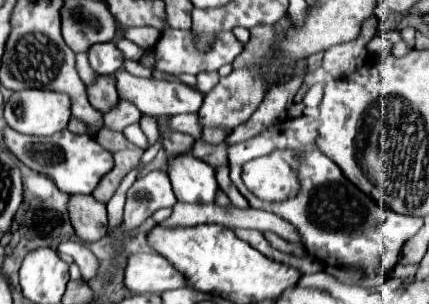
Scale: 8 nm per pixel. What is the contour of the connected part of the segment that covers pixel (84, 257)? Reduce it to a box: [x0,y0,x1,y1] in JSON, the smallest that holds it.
[58,242,100,282]

